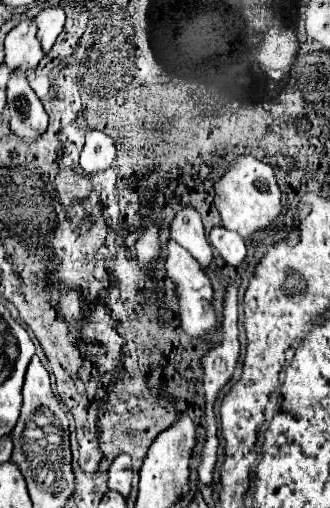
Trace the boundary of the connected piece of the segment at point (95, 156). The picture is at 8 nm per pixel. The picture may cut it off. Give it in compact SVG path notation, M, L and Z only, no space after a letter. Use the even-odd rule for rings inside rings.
M88 130L86 144L84 144L84 150L80 154L80 166L88 174L92 174L92 172L108 170L112 166L114 158L116 158L114 140L100 130Z

